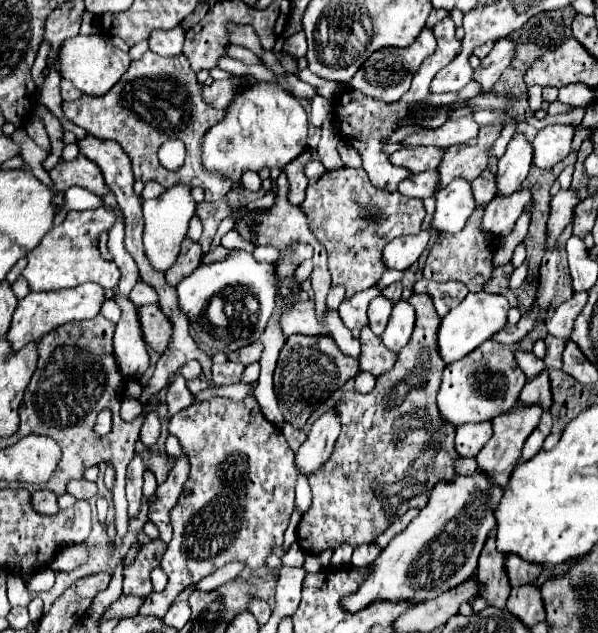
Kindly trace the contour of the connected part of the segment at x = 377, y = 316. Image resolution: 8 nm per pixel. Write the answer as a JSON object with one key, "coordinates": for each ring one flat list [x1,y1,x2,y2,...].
{"coordinates":[[382,294,376,296,370,306,368,306,368,320,370,320,370,328,374,334,382,336,386,324,388,324,388,318,390,318,390,312,392,312,392,302,388,298,384,298]]}

